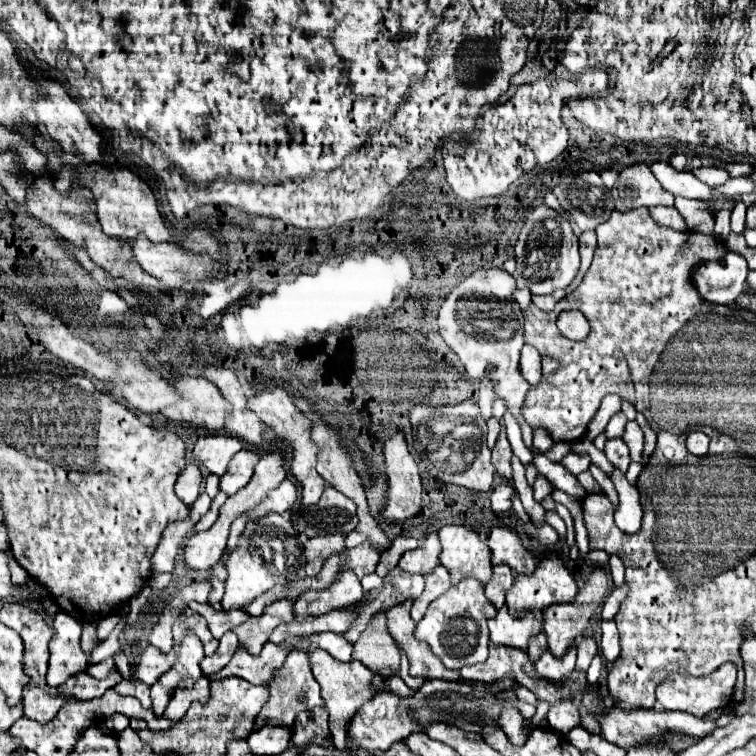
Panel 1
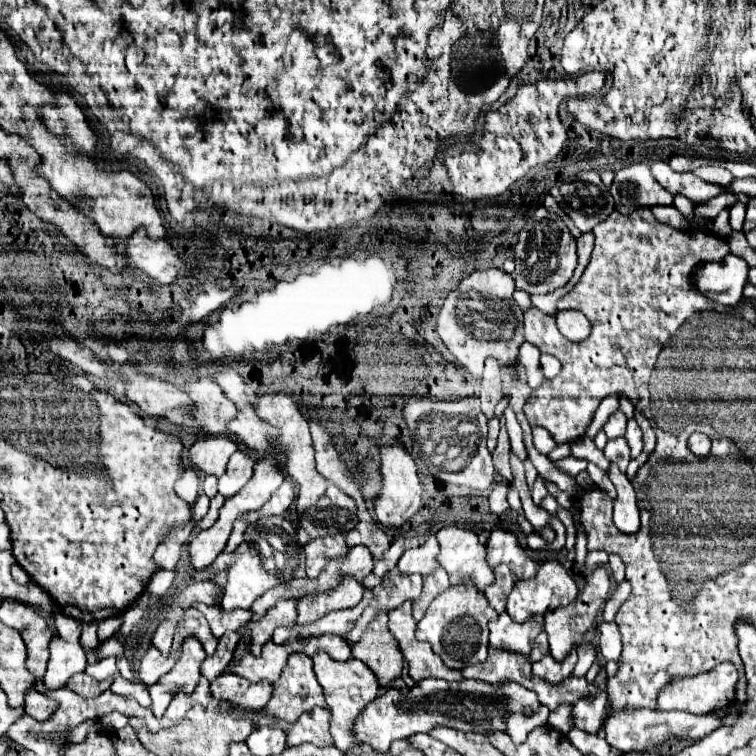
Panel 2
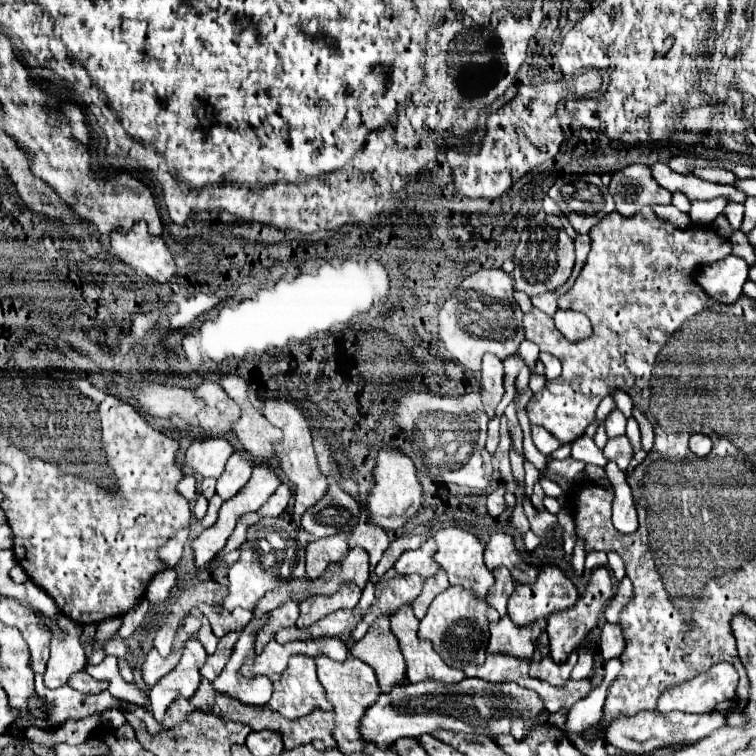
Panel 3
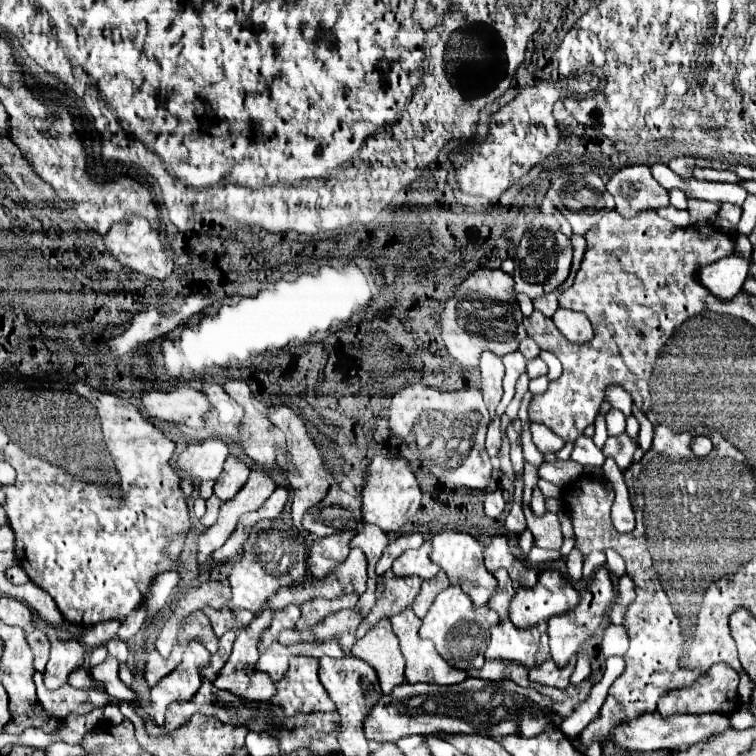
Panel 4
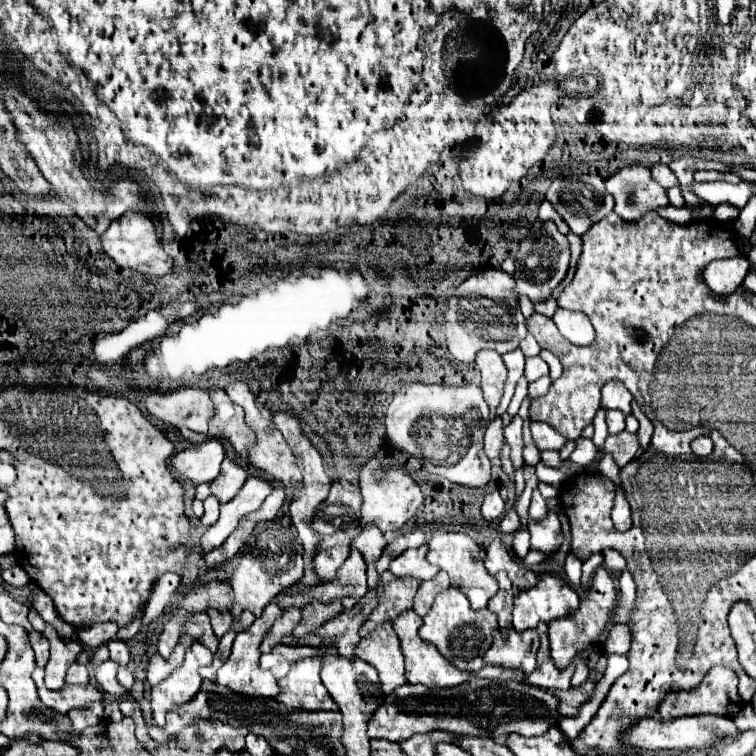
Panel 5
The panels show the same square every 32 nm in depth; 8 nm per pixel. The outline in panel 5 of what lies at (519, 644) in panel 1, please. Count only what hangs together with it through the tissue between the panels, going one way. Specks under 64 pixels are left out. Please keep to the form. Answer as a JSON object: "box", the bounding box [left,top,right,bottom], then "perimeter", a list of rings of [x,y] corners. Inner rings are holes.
{"box":[484,628,540,680],"perimeter":[[[510,628],[508,640],[502,640],[500,632],[496,630],[494,642],[490,650],[484,654],[484,664],[496,664],[508,670],[518,670],[522,672],[524,680],[528,680],[528,676],[536,670],[538,646],[540,646],[540,640],[536,630],[524,630],[518,634]]]}

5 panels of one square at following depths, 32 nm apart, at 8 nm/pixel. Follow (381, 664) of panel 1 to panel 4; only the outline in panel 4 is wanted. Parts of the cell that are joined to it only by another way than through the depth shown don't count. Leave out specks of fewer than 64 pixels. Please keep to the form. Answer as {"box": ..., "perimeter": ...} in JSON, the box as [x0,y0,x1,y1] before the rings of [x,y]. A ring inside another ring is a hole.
{"box":[352,620,406,694],"perimeter":[[[380,620],[372,630],[368,630],[368,634],[354,644],[352,656],[362,658],[378,672],[380,688],[384,694],[392,692],[394,686],[406,682],[404,656],[400,652],[396,634],[392,632],[390,620]]]}

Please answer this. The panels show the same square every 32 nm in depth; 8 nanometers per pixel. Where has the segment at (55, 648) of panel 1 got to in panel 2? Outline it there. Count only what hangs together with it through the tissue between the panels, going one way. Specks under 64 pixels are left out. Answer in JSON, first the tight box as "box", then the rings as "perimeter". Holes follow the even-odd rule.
{"box":[44,632,86,688],"perimeter":[[[76,632],[76,652],[74,646],[68,644],[50,644],[50,660],[48,670],[44,674],[46,688],[62,688],[66,686],[68,678],[76,672],[82,672],[86,668],[86,654],[80,646],[80,632]]]}

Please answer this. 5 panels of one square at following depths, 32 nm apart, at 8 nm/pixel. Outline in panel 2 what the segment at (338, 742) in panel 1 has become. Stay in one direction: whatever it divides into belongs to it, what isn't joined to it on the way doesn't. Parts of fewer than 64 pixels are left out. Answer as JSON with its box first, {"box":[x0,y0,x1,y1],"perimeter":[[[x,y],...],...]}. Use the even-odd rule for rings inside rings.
{"box":[312,652,380,752],"perimeter":[[[316,652],[312,656],[314,662],[314,672],[316,678],[320,682],[320,686],[324,688],[324,696],[328,702],[328,708],[332,712],[332,738],[336,748],[340,748],[342,752],[352,752],[356,750],[360,744],[356,744],[356,736],[352,732],[354,724],[356,724],[356,716],[360,716],[360,710],[364,710],[364,704],[370,704],[372,700],[376,700],[376,696],[380,696],[380,684],[376,680],[376,674],[360,660],[350,658],[346,662],[336,662],[332,660],[326,652]]]}

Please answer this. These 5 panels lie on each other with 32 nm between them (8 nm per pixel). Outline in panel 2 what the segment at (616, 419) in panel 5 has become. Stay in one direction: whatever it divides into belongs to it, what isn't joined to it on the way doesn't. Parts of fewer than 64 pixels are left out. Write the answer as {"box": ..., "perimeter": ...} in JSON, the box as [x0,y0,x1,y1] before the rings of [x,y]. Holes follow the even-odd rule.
{"box":[606,410,626,438],"perimeter":[[[616,410],[606,422],[606,436],[608,438],[624,436],[624,430],[626,430],[626,416],[620,410]]]}

